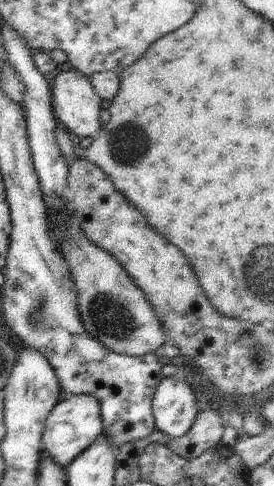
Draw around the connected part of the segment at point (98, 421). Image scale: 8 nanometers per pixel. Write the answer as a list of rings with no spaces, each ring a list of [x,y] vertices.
[[[93,395],[65,396],[62,402],[54,408],[47,421],[47,430],[44,435],[45,455],[54,457],[57,464],[68,469],[105,432],[106,426],[102,408],[100,398]]]

